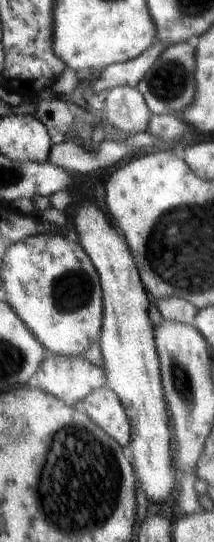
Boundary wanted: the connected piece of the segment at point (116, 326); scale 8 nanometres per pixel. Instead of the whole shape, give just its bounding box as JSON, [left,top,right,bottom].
[74,202,174,510]

